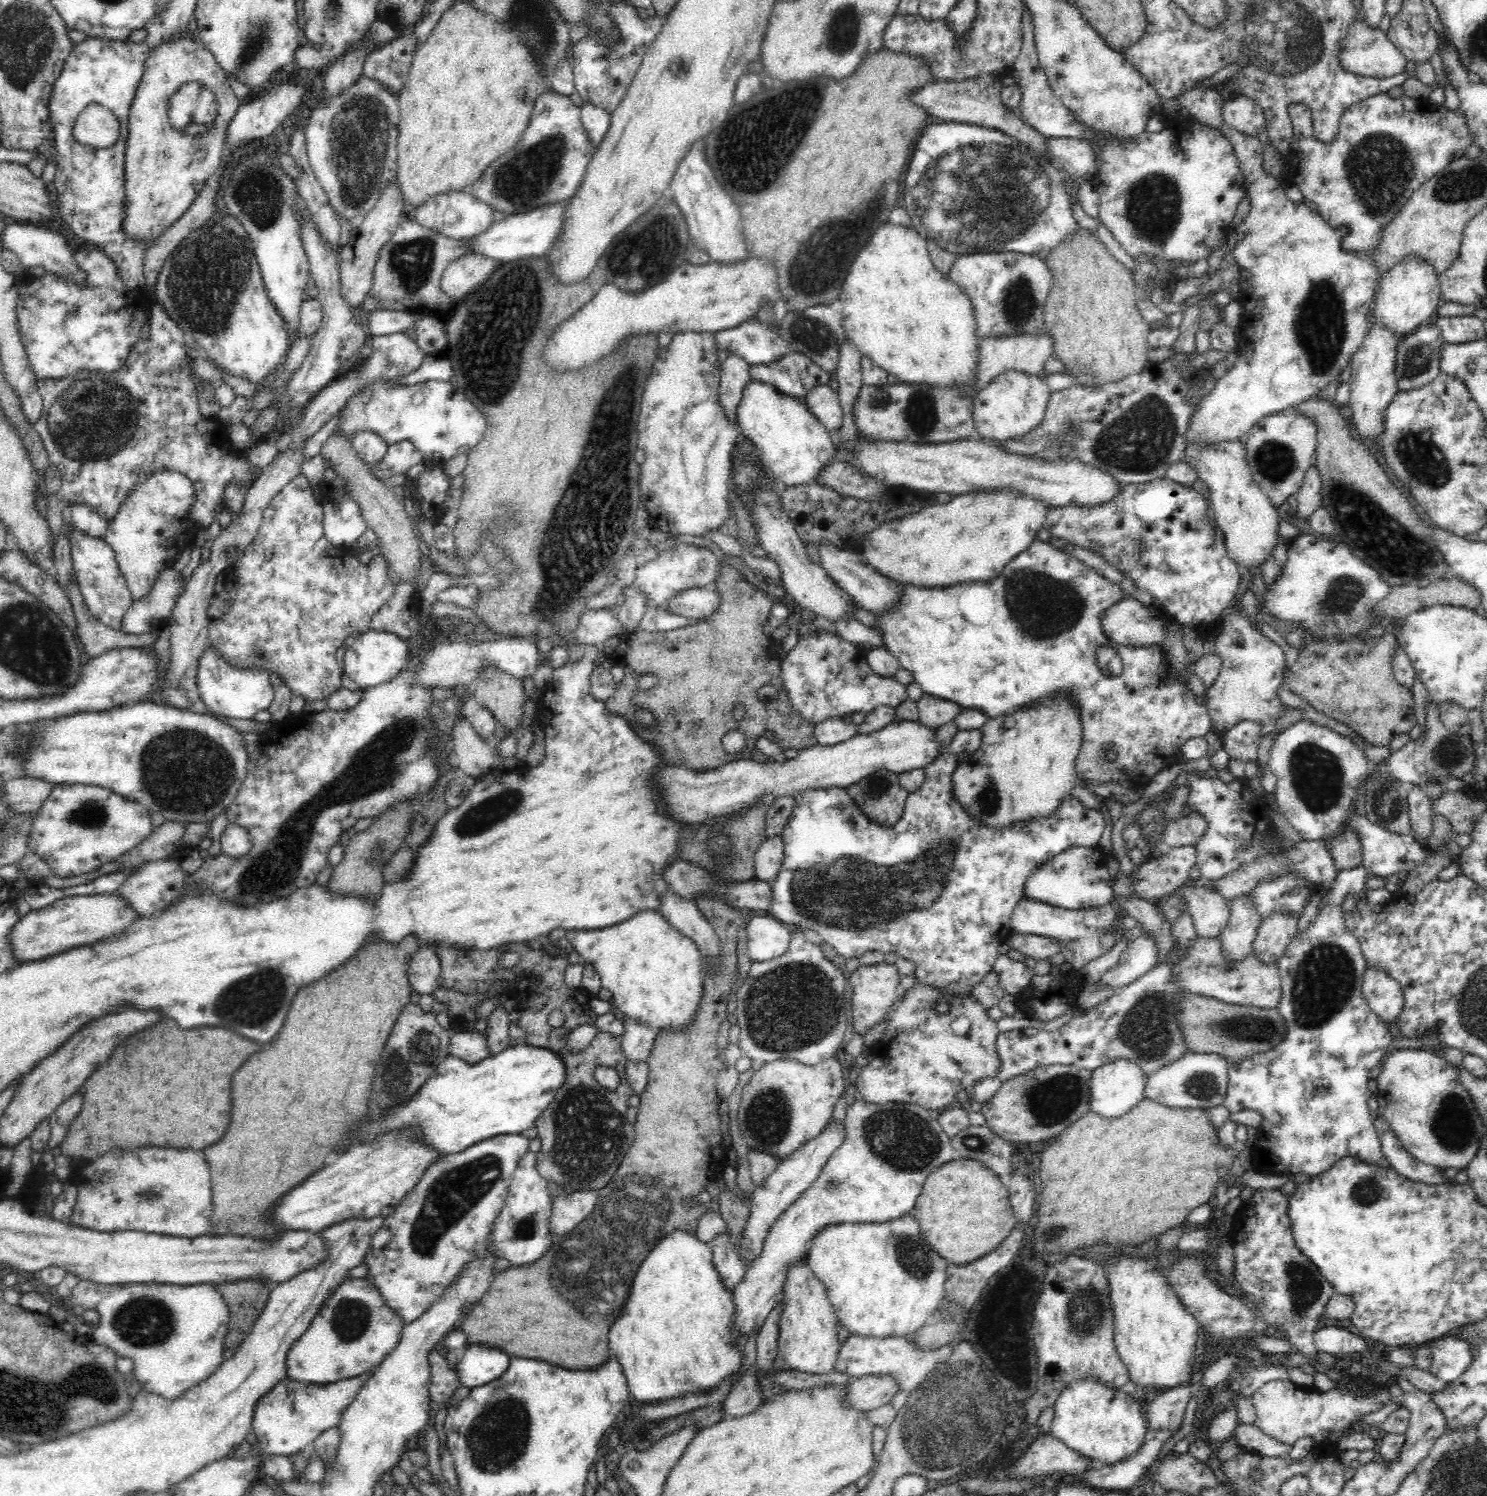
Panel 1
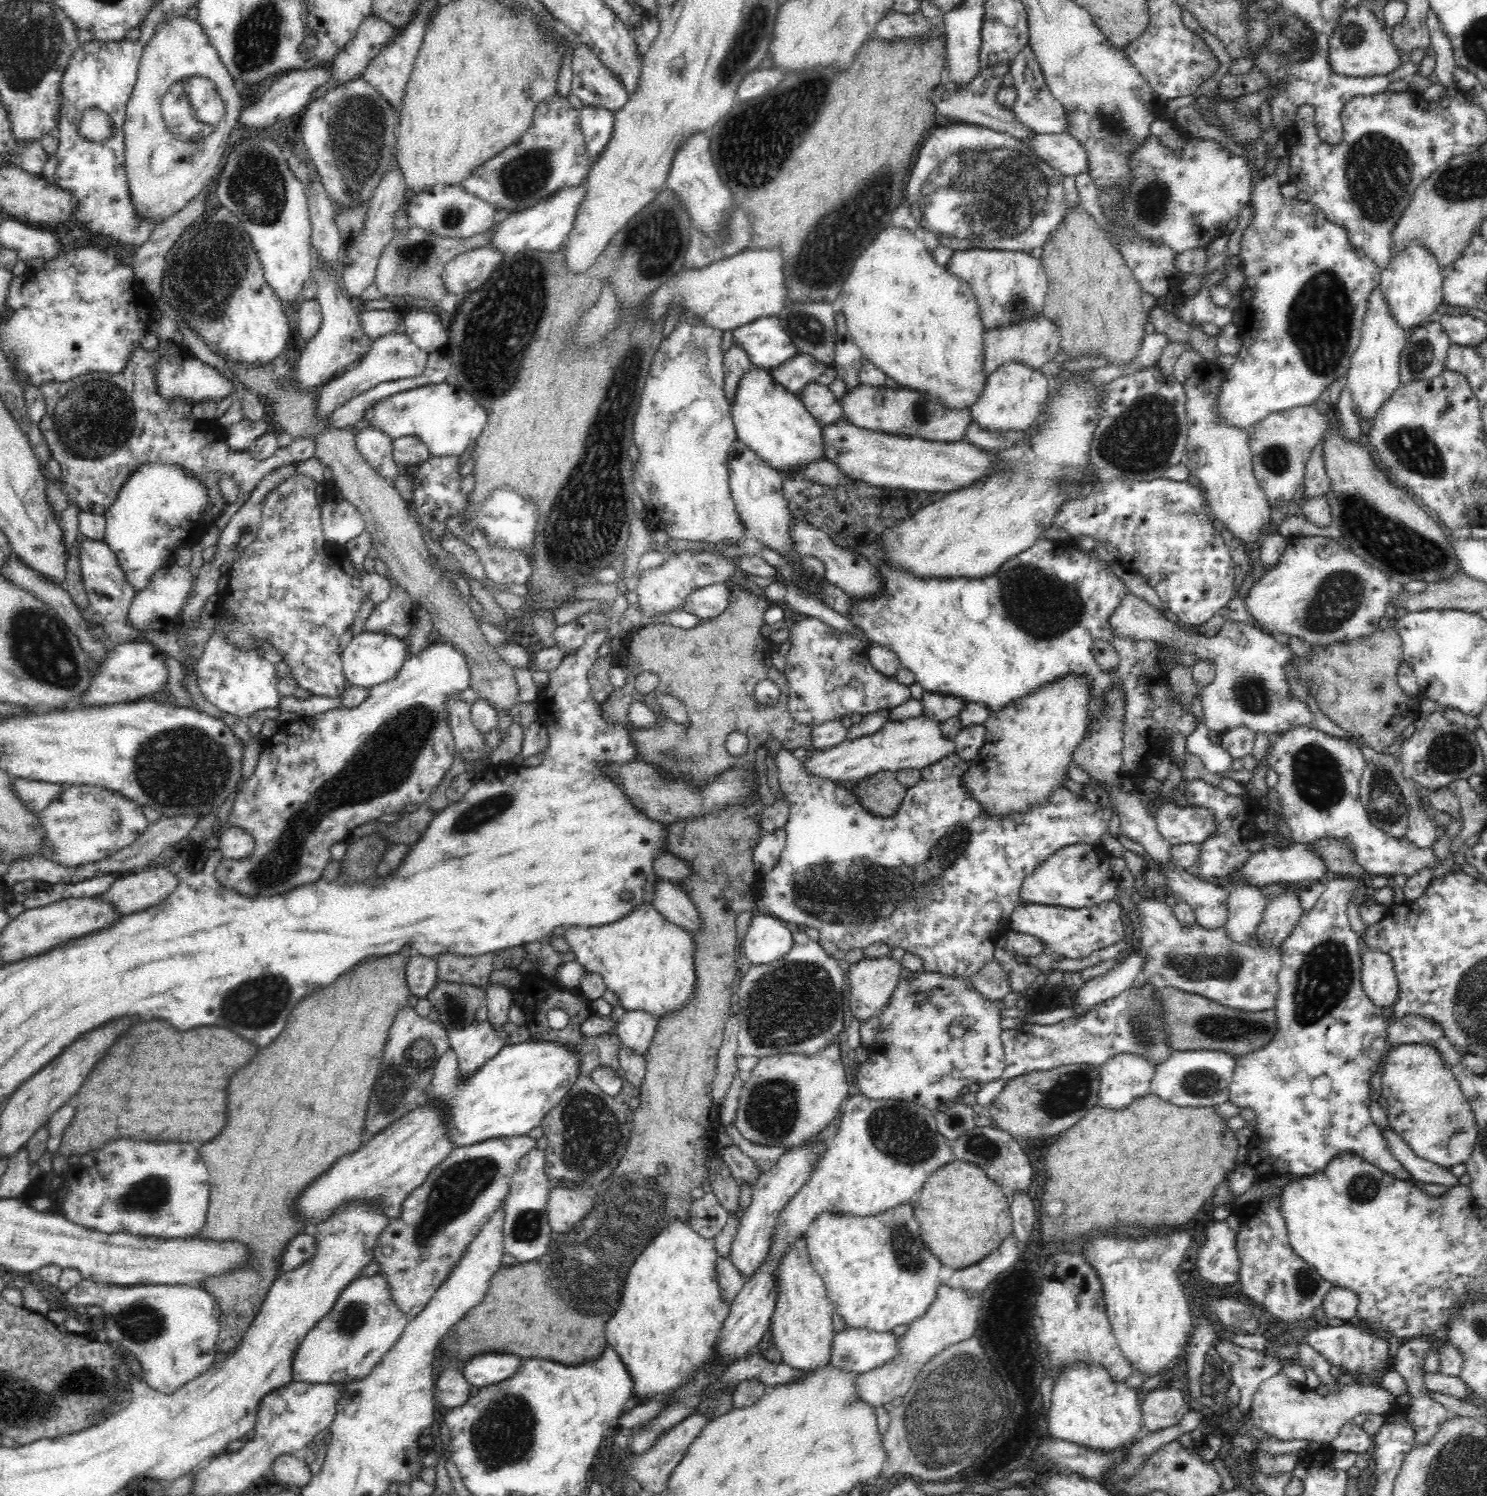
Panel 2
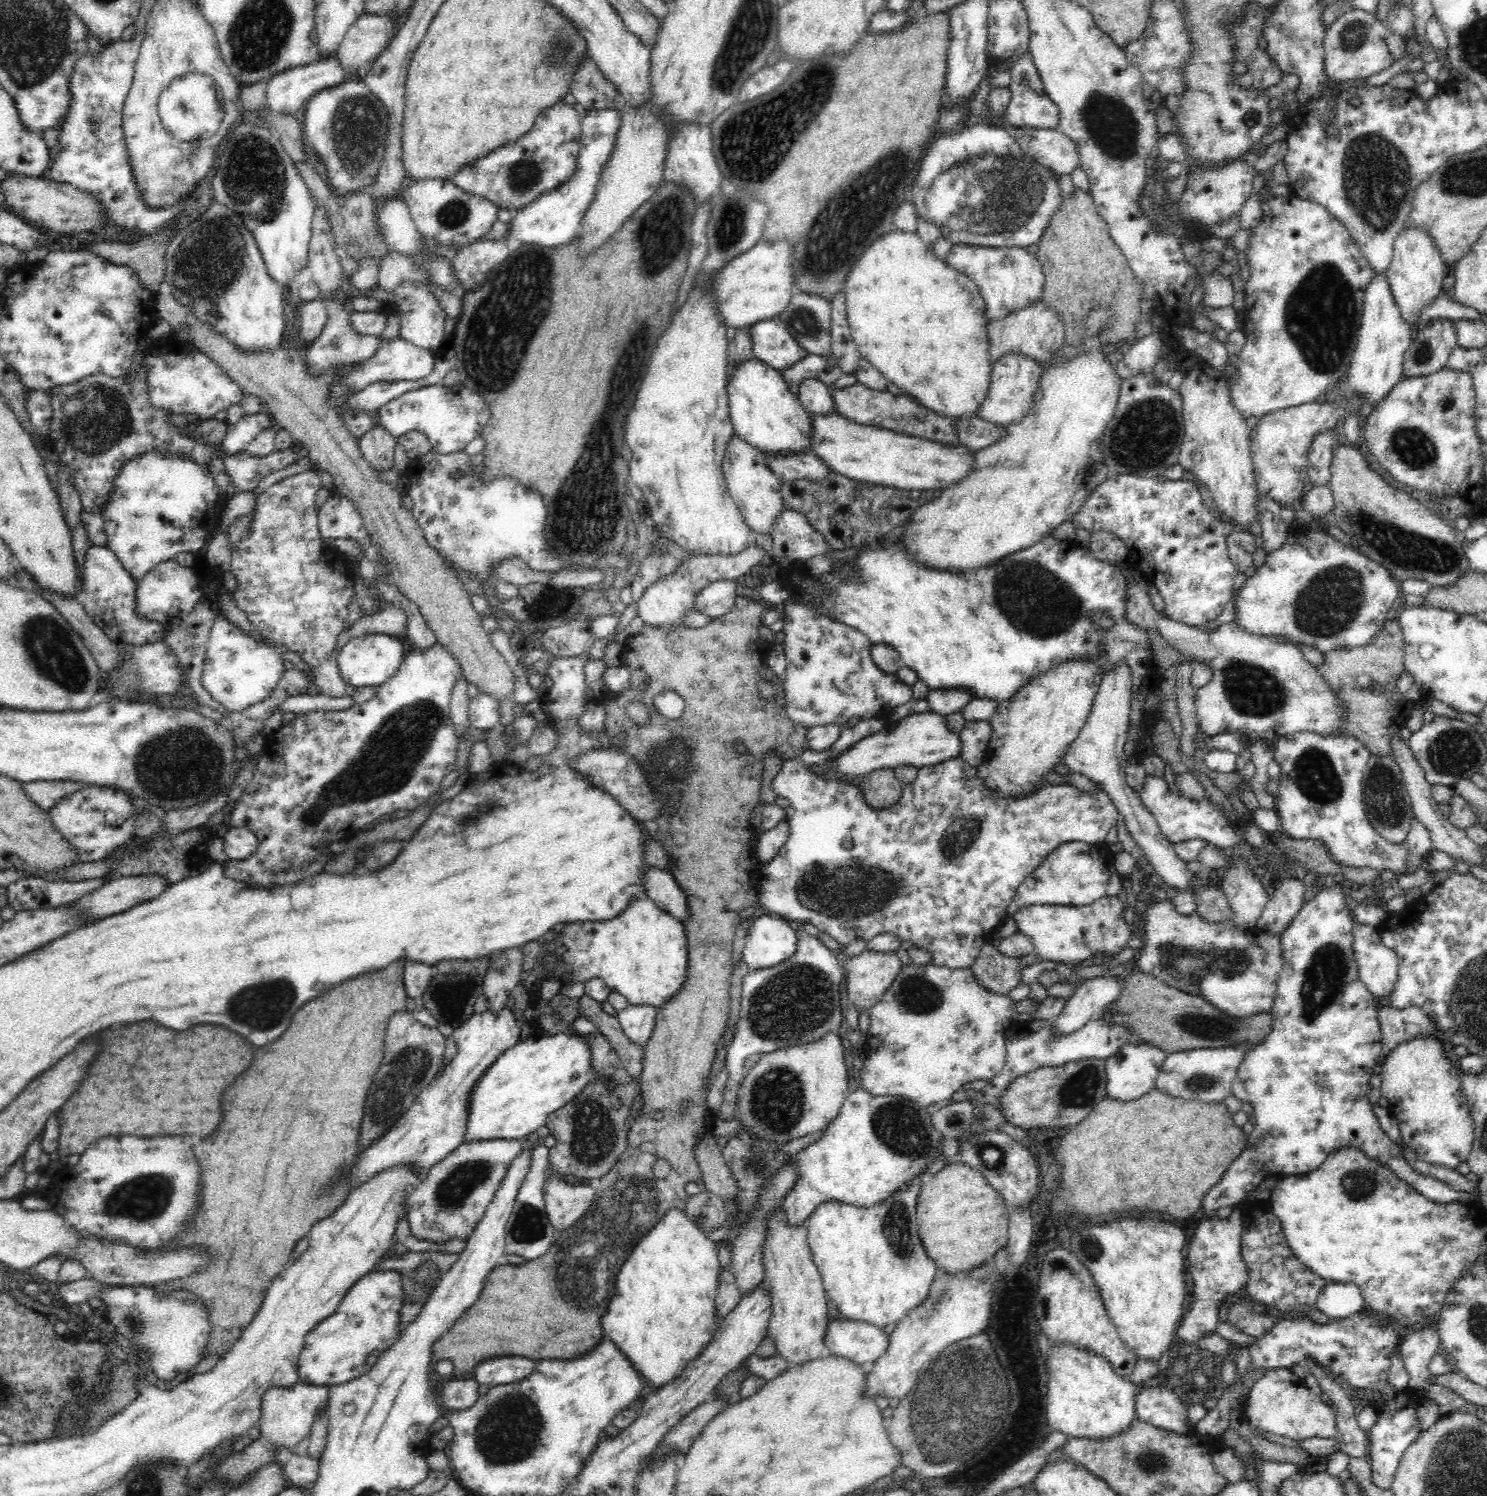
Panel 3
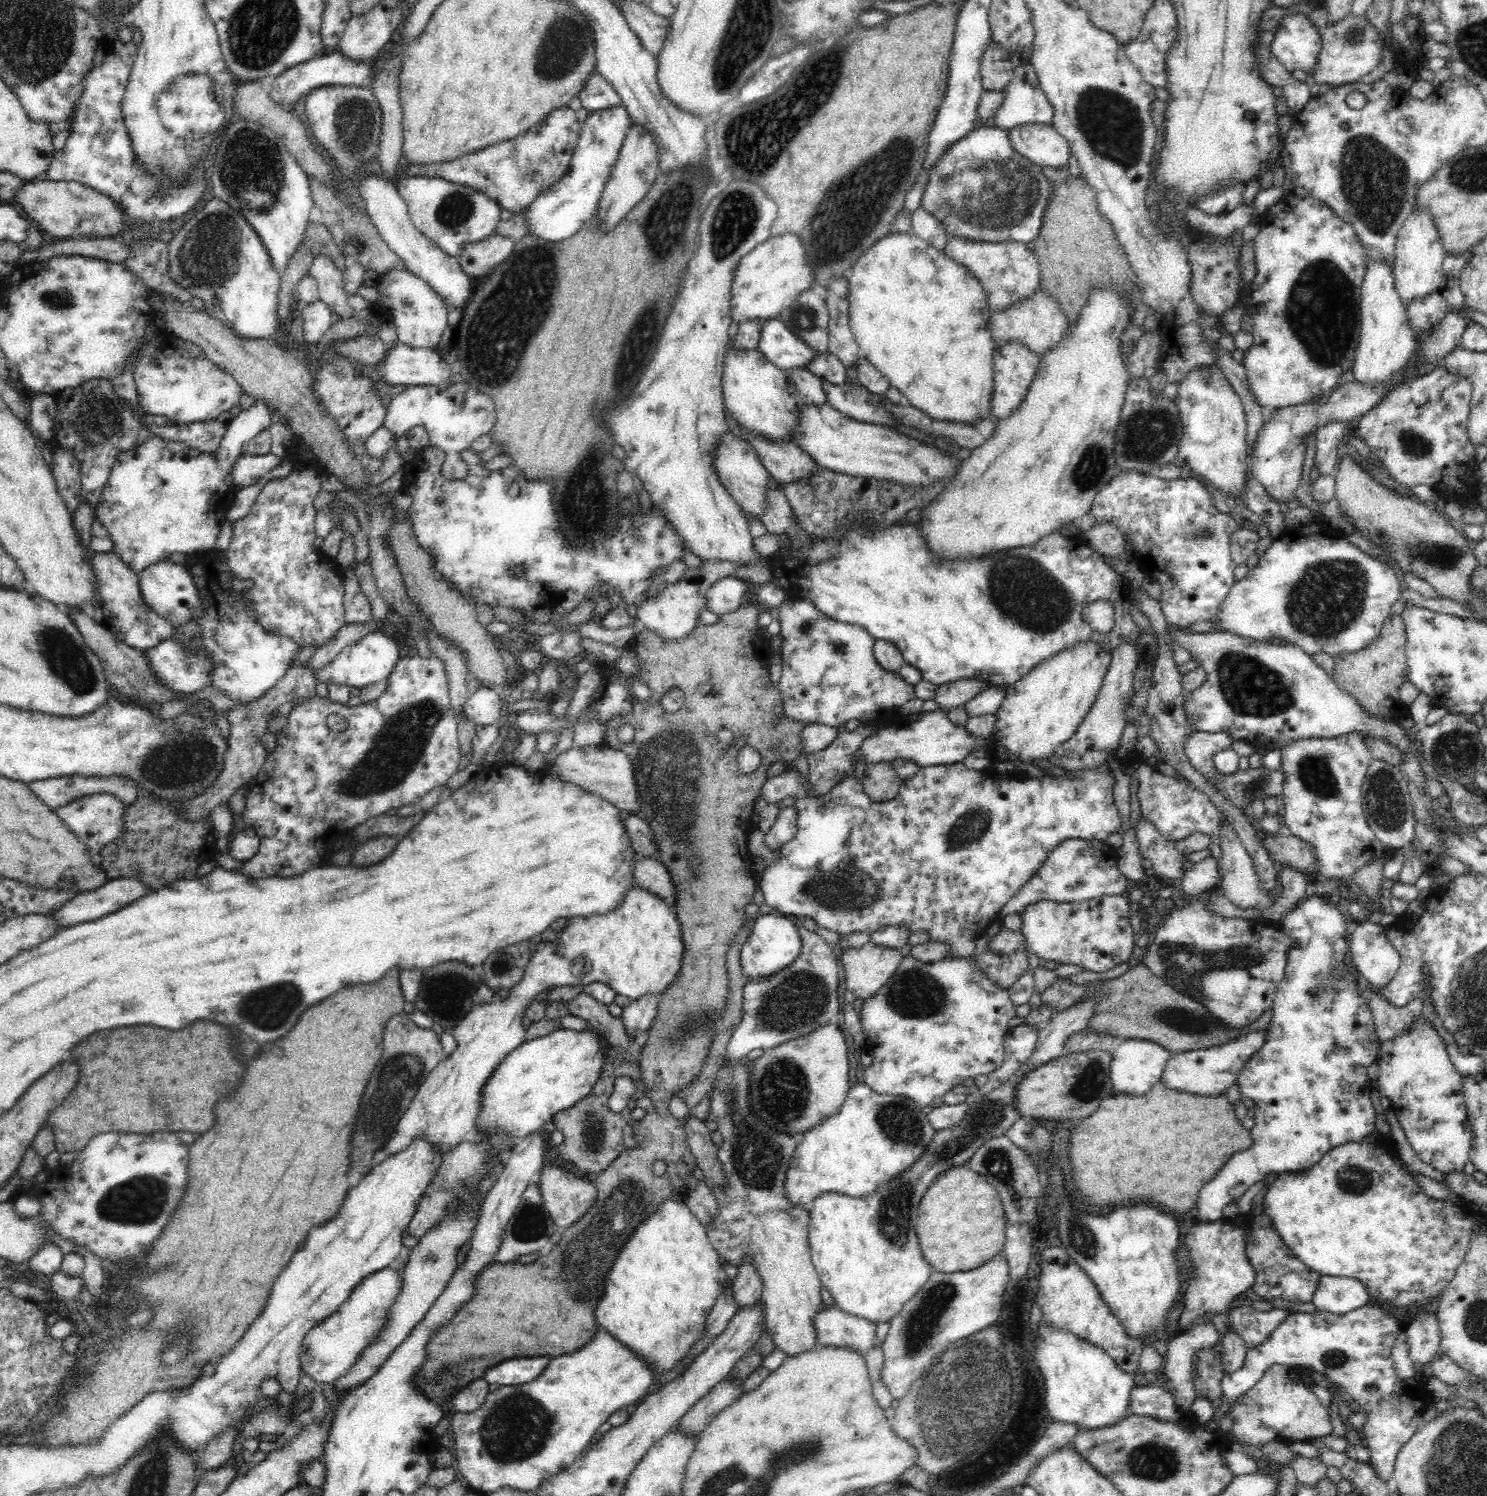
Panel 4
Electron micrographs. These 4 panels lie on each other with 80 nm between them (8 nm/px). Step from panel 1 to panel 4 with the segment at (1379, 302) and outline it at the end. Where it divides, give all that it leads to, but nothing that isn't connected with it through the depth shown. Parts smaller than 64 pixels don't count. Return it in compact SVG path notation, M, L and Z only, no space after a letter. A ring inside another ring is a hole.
M1416 208L1399 230L1394 244L1394 260L1391 267L1395 288L1401 304L1408 310L1408 304L1442 290L1445 277L1443 260L1447 254L1428 211L1416 211Z

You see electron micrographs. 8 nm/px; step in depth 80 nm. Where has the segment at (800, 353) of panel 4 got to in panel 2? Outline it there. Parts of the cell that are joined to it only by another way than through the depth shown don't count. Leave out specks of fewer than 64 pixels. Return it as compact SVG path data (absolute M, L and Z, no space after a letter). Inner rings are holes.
M759 317L749 324L734 328L732 330L732 341L732 347L738 346L742 348L754 367L763 369L776 368L776 366L780 366L786 360L799 354L789 335L782 330L779 321L775 317Z

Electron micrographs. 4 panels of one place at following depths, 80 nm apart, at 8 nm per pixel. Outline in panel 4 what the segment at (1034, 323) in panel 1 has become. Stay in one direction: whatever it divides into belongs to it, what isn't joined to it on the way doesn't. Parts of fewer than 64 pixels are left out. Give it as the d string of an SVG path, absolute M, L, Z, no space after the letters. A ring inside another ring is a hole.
M948 237L945 250L946 256L966 268L976 277L987 296L989 312L1005 312L1028 300L1038 292L1041 272L1037 256L1028 251L1024 243L986 243L968 239Z

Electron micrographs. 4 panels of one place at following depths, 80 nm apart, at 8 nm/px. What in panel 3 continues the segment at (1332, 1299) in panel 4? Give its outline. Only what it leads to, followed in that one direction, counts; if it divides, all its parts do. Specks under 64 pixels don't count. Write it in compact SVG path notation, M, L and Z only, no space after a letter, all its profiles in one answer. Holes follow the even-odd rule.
M1327 1281L1323 1291L1318 1296L1317 1306L1326 1316L1343 1319L1362 1312L1363 1297L1356 1285Z

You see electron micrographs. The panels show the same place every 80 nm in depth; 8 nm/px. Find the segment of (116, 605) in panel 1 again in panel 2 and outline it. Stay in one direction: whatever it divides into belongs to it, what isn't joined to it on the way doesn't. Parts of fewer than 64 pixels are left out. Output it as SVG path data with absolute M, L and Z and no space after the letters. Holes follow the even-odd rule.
M86 536L80 537L79 559L80 578L86 595L88 595L89 605L87 608L87 616L94 623L101 626L106 634L111 636L111 645L127 643L132 638L140 638L144 631L136 631L132 629L128 623L127 614L132 599L135 597L134 589L130 588L126 577L120 569L118 559L109 546L102 540L92 541Z

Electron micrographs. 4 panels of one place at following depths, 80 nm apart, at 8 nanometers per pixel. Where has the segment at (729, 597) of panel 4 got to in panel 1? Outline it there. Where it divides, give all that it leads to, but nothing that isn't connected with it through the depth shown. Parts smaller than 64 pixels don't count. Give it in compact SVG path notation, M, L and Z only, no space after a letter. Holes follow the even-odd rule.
M710 583L706 587L682 590L680 594L672 596L662 608L664 608L664 611L682 616L692 623L714 614L718 605L719 600L716 589L713 588L713 583Z

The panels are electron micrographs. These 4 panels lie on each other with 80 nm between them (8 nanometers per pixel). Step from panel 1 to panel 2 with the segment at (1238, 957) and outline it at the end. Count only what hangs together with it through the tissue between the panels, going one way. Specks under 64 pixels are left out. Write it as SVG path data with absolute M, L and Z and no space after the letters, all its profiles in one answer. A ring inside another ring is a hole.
M1234 886L1227 889L1227 894L1229 913L1224 926L1226 935L1234 943L1247 943L1255 938L1267 901L1260 888Z

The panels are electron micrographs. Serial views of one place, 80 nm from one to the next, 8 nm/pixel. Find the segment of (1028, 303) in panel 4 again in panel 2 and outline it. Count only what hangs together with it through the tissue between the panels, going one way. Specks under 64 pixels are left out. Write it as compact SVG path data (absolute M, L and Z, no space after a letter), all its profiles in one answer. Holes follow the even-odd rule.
M1043 315L1034 316L1034 320L1026 320L1020 324L1006 325L999 329L986 331L982 344L984 356L982 370L986 378L1006 363L1020 363L1040 371L1042 366L1052 360L1059 352L1060 342L1058 328Z

